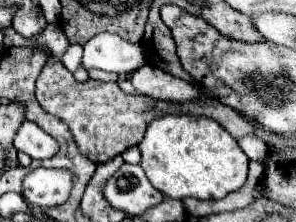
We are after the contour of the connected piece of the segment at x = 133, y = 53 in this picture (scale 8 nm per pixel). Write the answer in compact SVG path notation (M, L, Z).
M100 33L84 45L82 65L86 69L114 71L118 75L130 75L146 63L144 51L136 43L124 41L114 33Z

